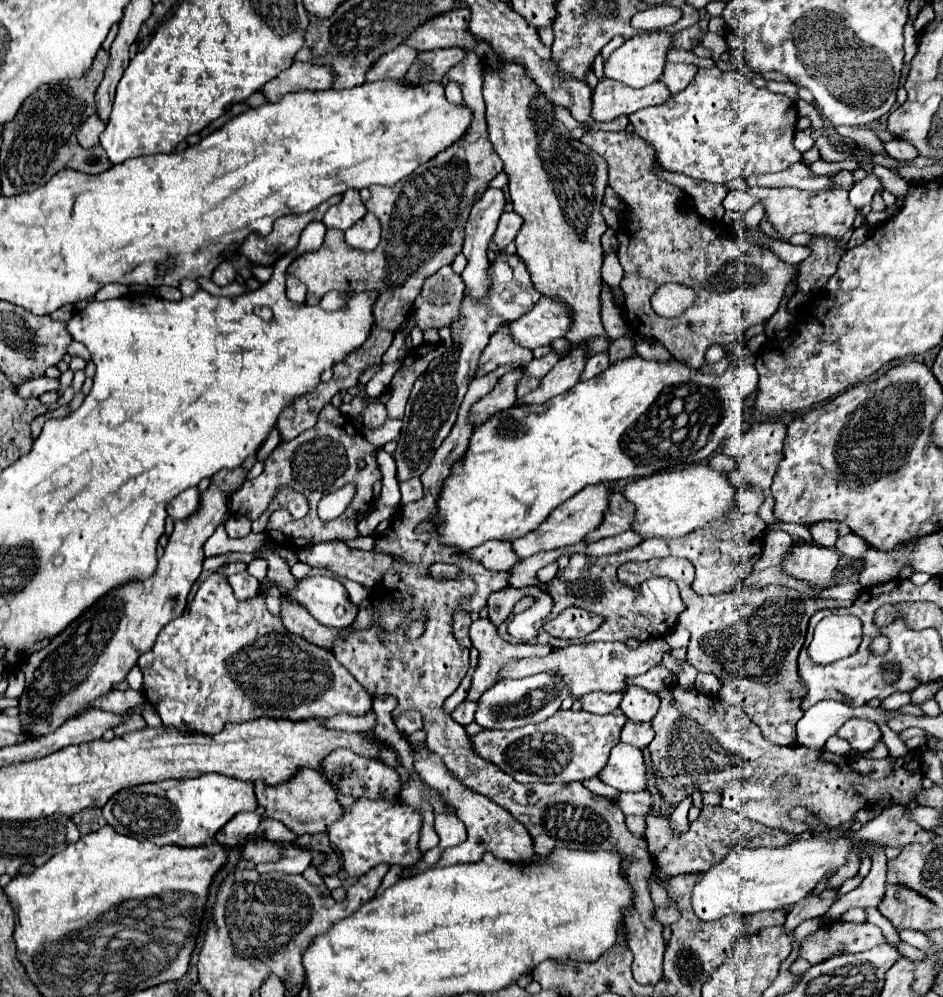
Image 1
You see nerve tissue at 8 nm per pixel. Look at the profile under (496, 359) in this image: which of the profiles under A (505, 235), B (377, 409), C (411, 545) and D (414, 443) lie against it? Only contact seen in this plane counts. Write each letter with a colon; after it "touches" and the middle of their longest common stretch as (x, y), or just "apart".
A: apart
B: apart
C: touches (503, 365)
D: touches (488, 342)

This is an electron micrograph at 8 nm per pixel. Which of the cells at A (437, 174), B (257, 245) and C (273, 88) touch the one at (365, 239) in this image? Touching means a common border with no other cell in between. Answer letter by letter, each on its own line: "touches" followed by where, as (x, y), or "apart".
A: touches (379, 240)
B: apart
C: apart

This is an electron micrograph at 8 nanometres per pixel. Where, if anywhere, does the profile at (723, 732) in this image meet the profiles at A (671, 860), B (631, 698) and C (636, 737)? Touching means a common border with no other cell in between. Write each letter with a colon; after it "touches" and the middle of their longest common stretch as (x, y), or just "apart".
A: touches (775, 827)
B: touches (658, 706)
C: touches (653, 731)

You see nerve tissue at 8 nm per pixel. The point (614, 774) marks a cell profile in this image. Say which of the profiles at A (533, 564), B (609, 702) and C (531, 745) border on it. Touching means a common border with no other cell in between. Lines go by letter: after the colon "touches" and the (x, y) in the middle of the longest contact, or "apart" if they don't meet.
A: apart
B: apart
C: touches (608, 758)

